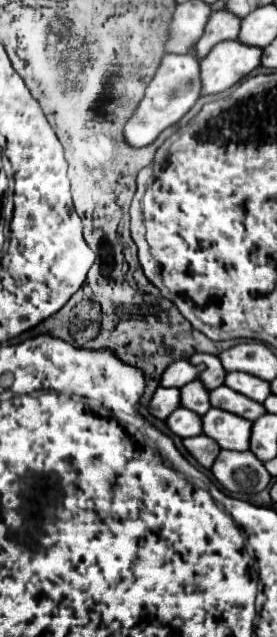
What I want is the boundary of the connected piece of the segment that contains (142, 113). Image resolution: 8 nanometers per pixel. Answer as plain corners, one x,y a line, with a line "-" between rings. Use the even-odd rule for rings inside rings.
168,54
162,58
152,82
146,88
144,98
124,126
124,142
132,148
150,146
162,130
174,126
200,98
200,64
190,54

